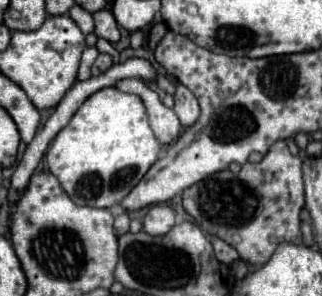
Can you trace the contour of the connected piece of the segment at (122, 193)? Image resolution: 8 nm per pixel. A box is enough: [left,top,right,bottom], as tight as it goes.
[46,87,162,209]

